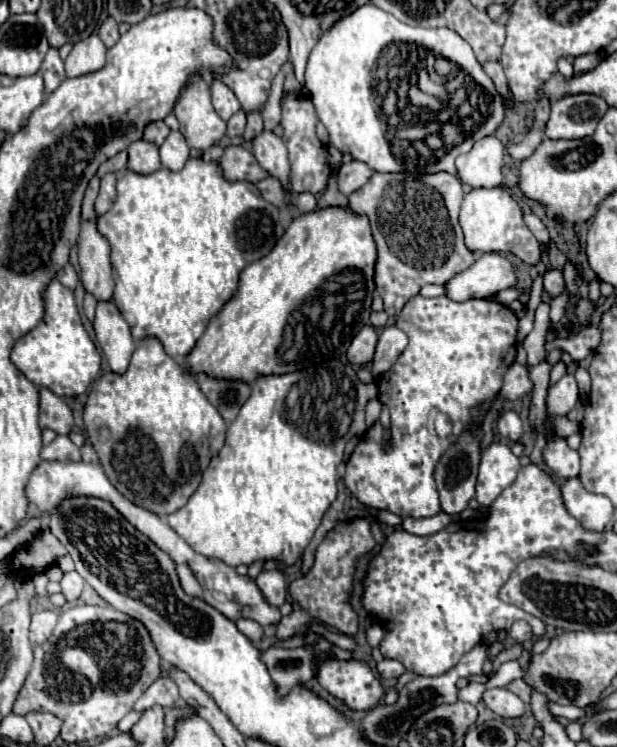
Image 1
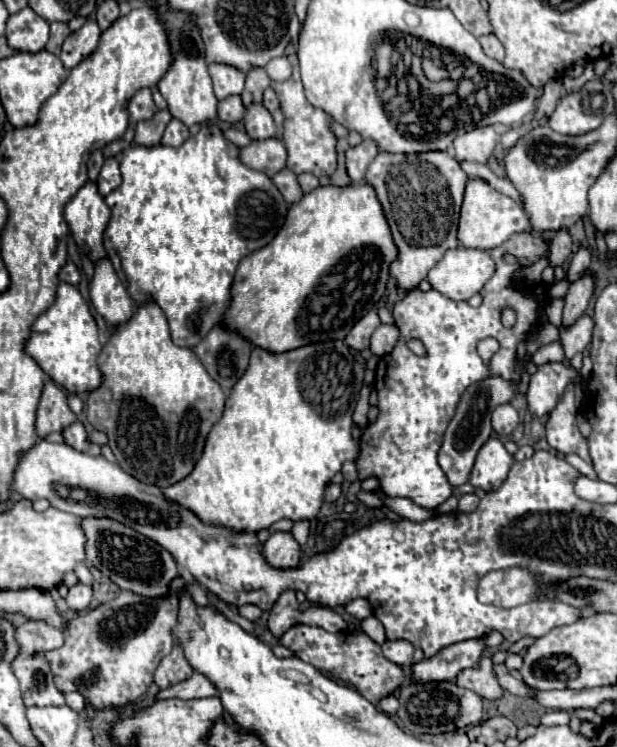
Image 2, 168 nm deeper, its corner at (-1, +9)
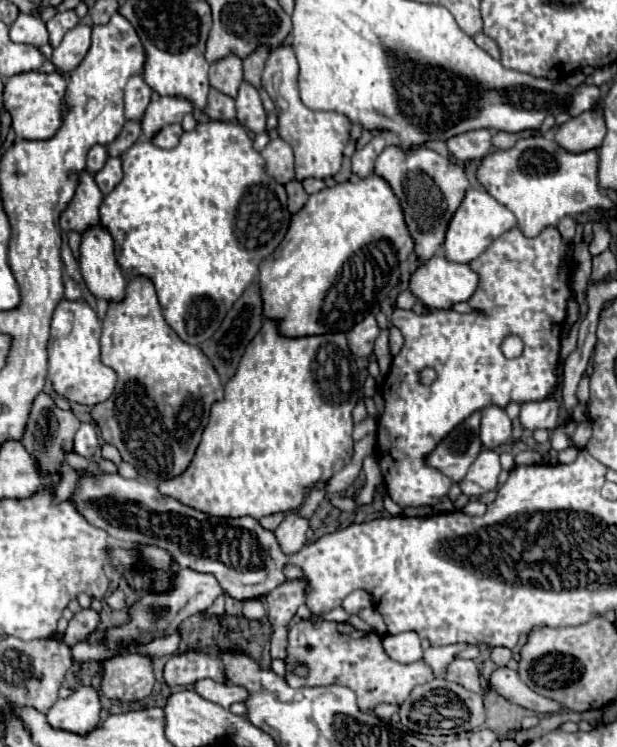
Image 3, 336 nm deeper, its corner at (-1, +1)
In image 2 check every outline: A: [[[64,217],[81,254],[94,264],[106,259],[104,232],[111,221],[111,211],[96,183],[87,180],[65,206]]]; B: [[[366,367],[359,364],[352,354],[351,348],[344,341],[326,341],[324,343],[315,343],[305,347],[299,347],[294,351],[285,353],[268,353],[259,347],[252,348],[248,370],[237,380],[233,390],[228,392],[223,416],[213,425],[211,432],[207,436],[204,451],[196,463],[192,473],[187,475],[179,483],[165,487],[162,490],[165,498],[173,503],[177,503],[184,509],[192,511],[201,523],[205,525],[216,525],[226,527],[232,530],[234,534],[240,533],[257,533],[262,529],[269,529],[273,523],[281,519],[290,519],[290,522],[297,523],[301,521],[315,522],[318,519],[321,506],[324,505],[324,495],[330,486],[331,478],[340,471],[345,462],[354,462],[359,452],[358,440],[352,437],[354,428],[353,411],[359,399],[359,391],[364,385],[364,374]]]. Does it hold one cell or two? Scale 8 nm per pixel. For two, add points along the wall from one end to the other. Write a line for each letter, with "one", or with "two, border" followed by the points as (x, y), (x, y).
A: one
B: one

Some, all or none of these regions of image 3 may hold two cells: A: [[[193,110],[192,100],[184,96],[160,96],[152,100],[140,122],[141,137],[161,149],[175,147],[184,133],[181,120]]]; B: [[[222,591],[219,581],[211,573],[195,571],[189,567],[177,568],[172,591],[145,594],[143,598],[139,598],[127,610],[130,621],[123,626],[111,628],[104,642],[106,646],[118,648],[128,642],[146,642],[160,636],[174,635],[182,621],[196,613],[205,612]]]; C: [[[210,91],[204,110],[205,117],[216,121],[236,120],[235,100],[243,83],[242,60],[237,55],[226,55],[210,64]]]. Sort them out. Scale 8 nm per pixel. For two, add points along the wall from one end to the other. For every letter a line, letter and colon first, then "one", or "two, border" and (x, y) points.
A: two, border (179, 124), (165, 124), (149, 139)
B: one
C: two, border (210, 88), (214, 87), (233, 98)

